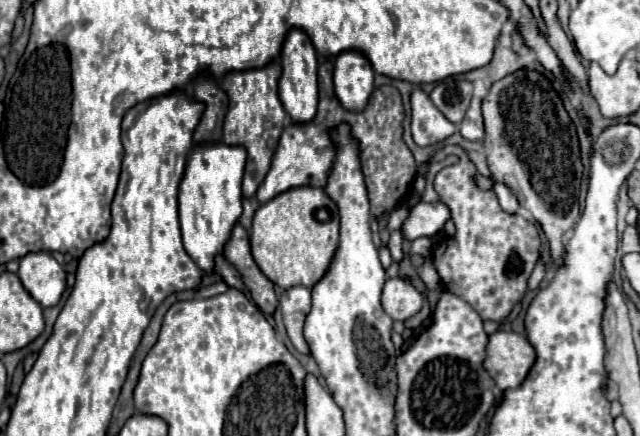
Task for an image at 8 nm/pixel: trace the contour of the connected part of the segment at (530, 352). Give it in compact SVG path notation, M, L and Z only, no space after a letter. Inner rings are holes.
M497 331L489 335L485 369L501 391L519 387L525 381L535 359L537 353L525 335L513 331Z

